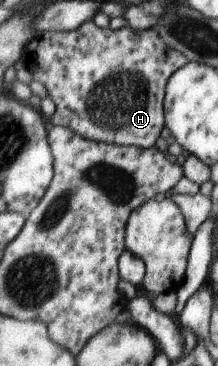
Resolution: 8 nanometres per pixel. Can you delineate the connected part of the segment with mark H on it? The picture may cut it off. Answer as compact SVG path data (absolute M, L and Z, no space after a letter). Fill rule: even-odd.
M92 20L83 22L77 30L42 32L39 40L33 42L35 50L31 54L28 68L33 79L44 85L48 96L54 101L56 110L48 119L54 126L70 128L79 136L87 140L125 145L147 149L153 146L161 128L163 128L163 88L167 79L178 68L187 64L187 57L183 53L175 52L151 28L145 32L135 32L129 26L111 30L108 27L97 27Z

